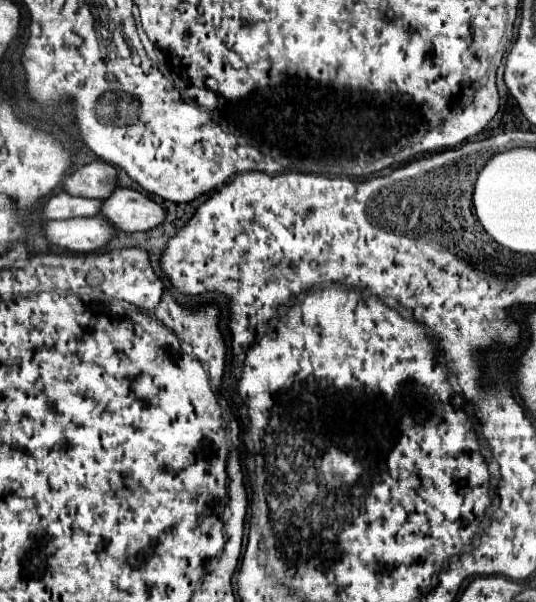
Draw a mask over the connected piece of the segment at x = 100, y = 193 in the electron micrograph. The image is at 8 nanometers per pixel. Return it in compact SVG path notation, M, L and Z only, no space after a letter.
M91 161L63 181L63 191L75 197L87 199L105 199L117 187L115 169L105 161Z

